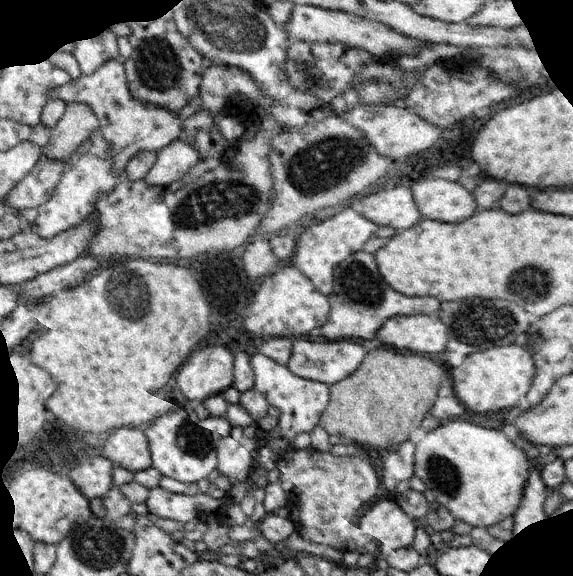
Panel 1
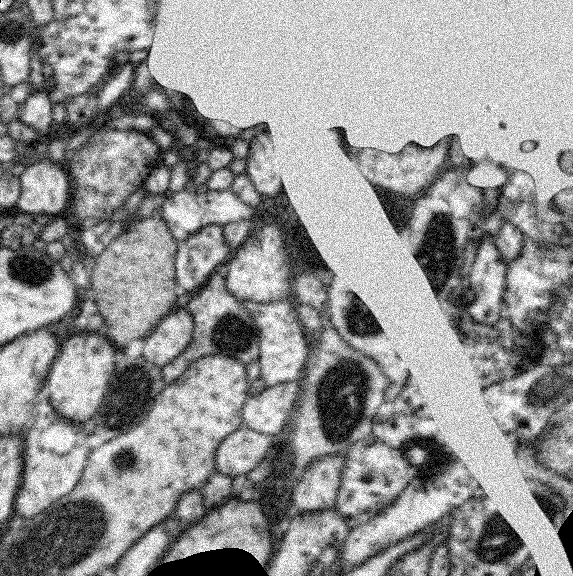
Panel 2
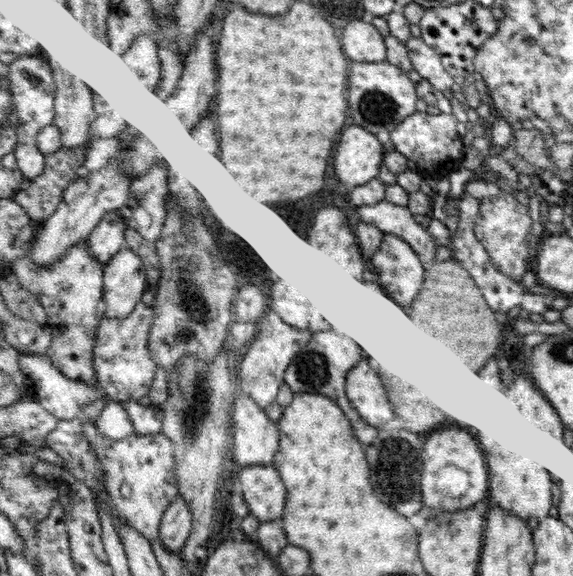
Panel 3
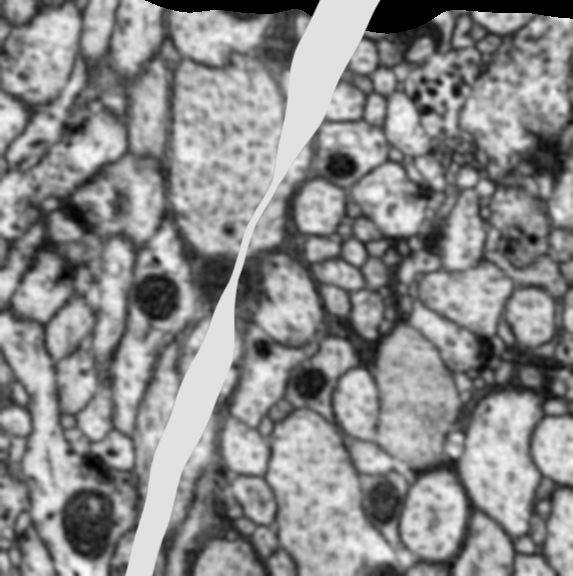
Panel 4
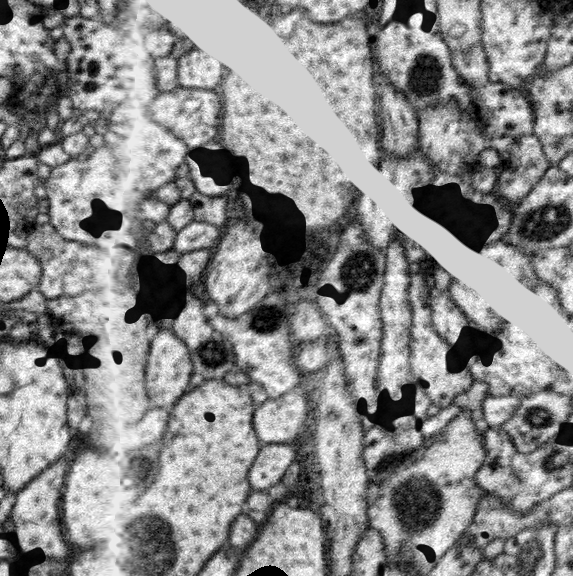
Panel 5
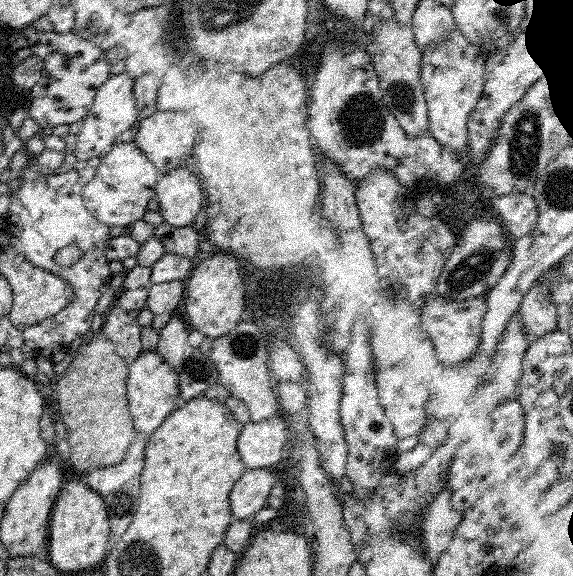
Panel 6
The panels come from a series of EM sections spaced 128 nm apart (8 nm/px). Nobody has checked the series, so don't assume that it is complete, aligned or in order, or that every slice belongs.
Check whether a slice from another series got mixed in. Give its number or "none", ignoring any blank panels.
none

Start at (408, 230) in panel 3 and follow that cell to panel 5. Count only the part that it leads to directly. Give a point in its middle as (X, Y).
(196, 235)

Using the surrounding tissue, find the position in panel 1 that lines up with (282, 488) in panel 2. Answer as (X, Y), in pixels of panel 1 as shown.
(441, 149)

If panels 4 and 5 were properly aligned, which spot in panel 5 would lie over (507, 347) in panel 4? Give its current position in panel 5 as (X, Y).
(35, 311)

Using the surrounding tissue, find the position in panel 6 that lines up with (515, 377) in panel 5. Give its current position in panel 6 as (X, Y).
(480, 392)

